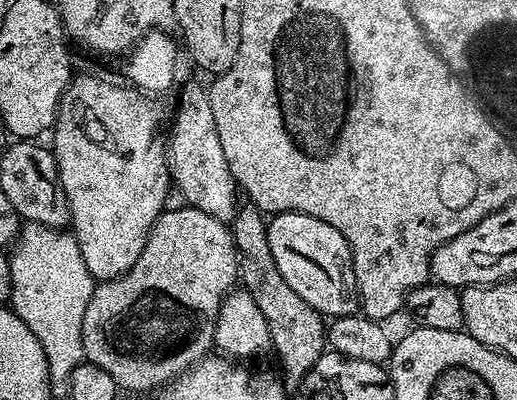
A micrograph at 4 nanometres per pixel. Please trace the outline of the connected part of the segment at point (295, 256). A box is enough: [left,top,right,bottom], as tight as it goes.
[267,212,360,318]

